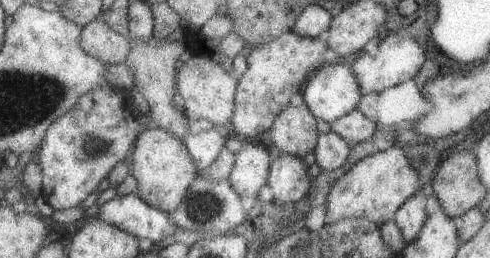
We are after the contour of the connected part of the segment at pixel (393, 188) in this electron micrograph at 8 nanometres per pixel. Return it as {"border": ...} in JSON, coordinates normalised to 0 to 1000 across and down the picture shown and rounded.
{"border":[[[802,570],[767,589],[739,612],[702,682],[682,705],[663,783],[669,814],[665,864],[676,868],[702,845],[741,841],[776,880],[776,868],[788,853],[802,853],[808,822],[845,752],[859,744],[861,721],[861,690],[849,651],[837,636],[837,612],[827,605],[824,581]]]}

